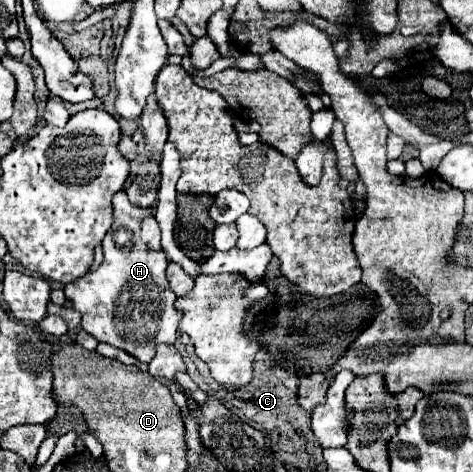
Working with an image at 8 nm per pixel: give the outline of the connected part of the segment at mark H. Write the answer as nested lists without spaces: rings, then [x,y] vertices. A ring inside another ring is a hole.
[[[125,190],[115,194],[113,208],[115,222],[103,238],[105,258],[101,266],[67,284],[63,290],[67,300],[73,302],[73,308],[83,314],[81,328],[85,332],[93,334],[99,342],[107,342],[129,352],[139,364],[149,364],[159,344],[175,344],[183,312],[175,308],[177,296],[171,292],[165,274],[169,264],[165,252],[151,250],[139,234],[141,218],[145,214],[153,214],[155,210],[133,206]],[[123,292],[125,300],[121,300]]]

